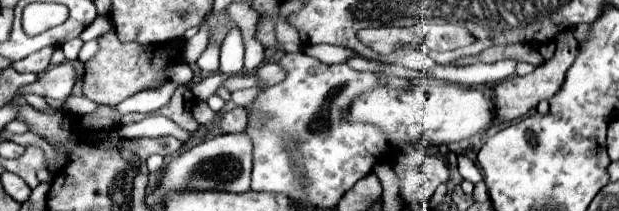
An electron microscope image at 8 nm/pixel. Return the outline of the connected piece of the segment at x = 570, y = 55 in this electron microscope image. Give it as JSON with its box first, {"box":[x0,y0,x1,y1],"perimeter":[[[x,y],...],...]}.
{"box":[493,30,579,122],"perimeter":[[[567,30],[565,34],[555,38],[555,54],[551,60],[543,62],[541,66],[537,66],[531,74],[527,76],[513,76],[503,80],[501,84],[495,86],[495,96],[493,102],[497,102],[497,122],[511,122],[523,114],[527,114],[529,110],[533,110],[541,100],[551,100],[559,88],[565,82],[565,74],[571,68],[571,64],[575,62],[577,54],[579,54],[579,42],[575,40],[575,36]]]}

